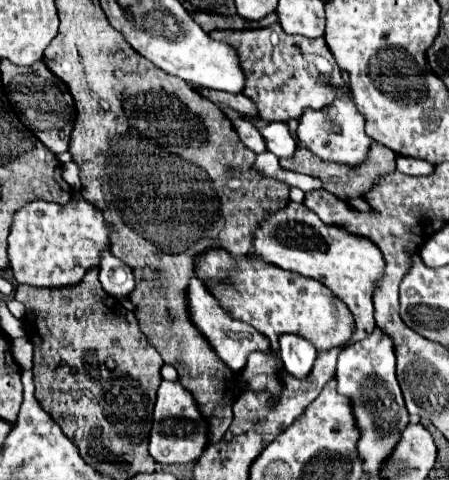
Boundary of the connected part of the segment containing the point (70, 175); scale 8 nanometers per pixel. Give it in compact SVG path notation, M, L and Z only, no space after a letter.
M70 161L70 163L64 165L64 179L66 179L76 191L80 191L80 175L78 175L78 165L76 165L74 161Z

